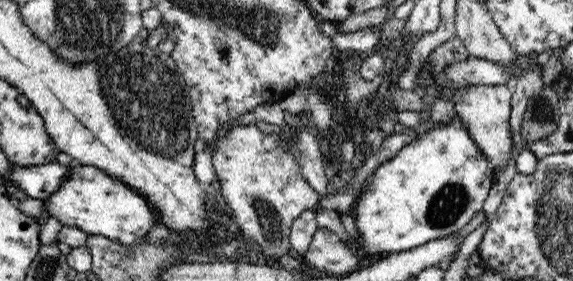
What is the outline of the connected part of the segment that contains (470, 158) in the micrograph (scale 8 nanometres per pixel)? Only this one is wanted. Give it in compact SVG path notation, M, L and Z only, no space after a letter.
M456 115L450 122L435 125L415 141L405 145L388 162L381 164L371 181L360 193L350 214L354 218L359 237L353 239L360 255L378 258L381 253L407 251L434 239L458 233L471 221L489 195L495 176L493 167L484 153L476 146L466 127Z

